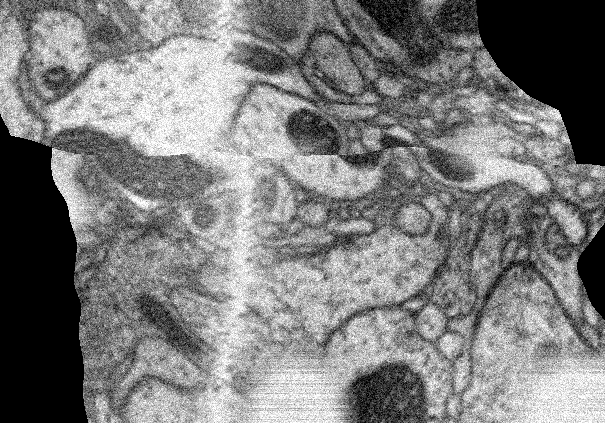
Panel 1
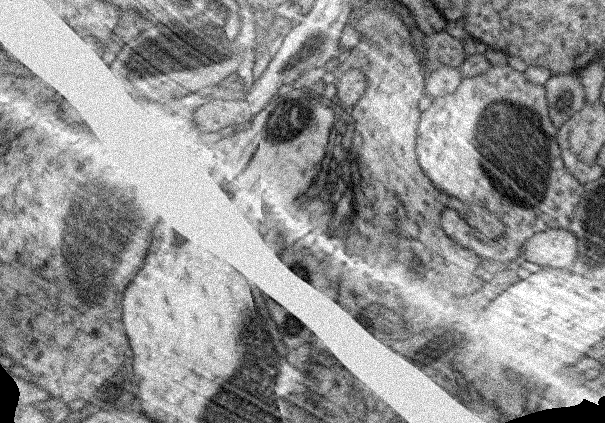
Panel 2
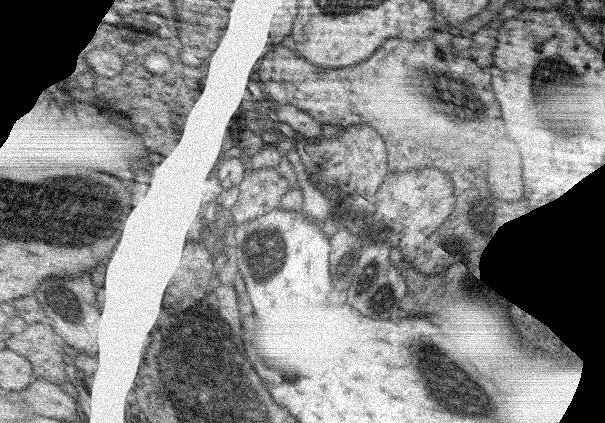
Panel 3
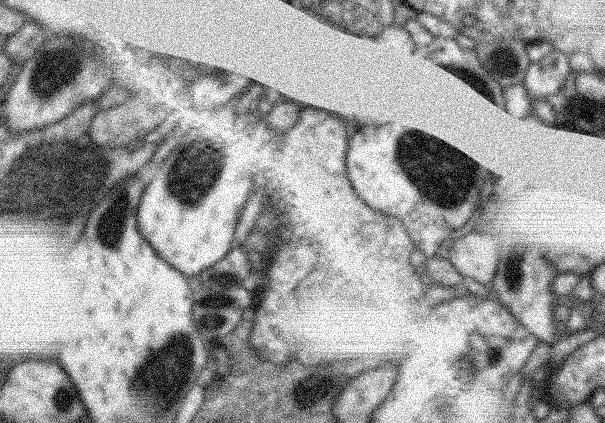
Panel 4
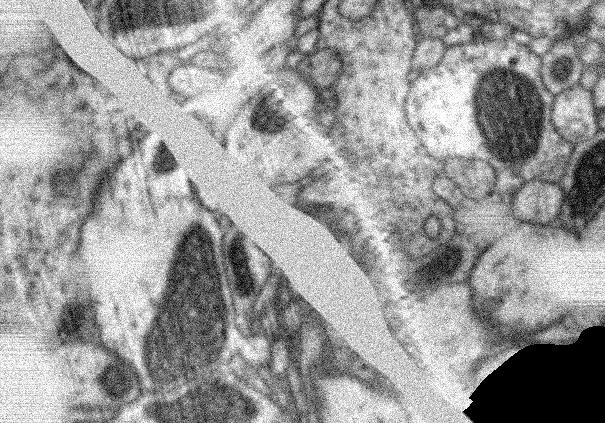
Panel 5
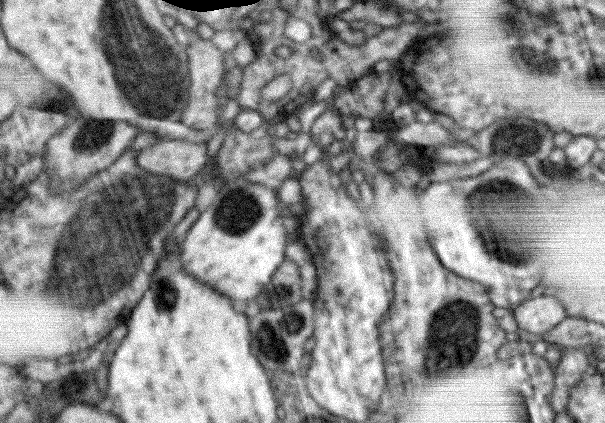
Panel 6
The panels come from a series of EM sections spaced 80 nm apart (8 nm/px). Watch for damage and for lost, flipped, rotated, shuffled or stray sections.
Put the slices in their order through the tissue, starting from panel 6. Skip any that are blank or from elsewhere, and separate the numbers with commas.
6, 3, 4, 1, 2, 5

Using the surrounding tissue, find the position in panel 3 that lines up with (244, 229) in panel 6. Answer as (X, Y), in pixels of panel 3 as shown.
(282, 271)

